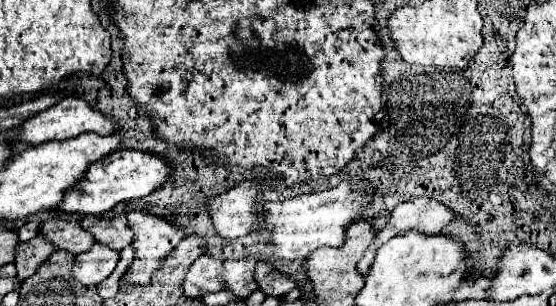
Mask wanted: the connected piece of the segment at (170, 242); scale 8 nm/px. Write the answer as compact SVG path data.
M127 211L127 223L135 233L131 243L135 249L135 259L123 279L129 285L145 285L149 283L153 271L159 269L161 259L169 255L185 233L173 223L163 223L143 211Z

